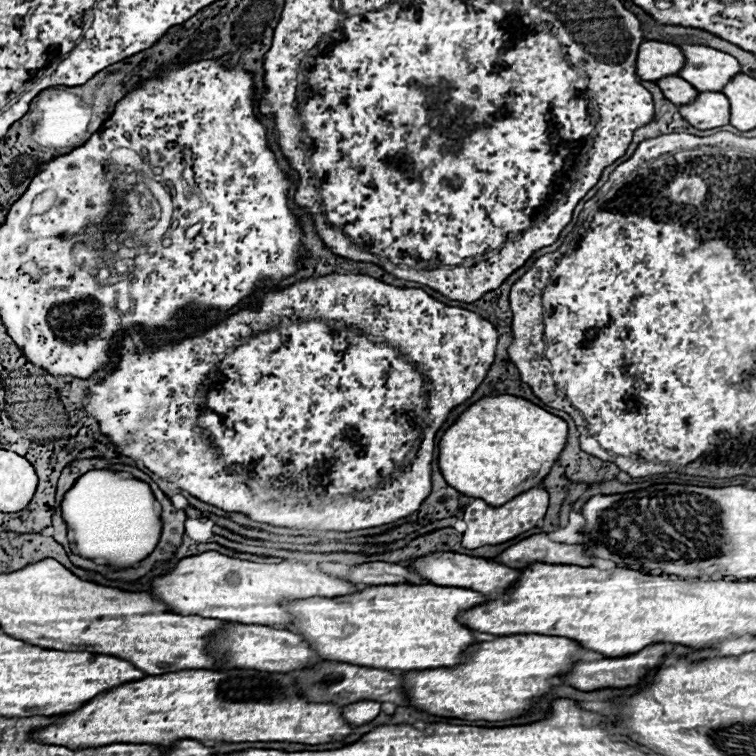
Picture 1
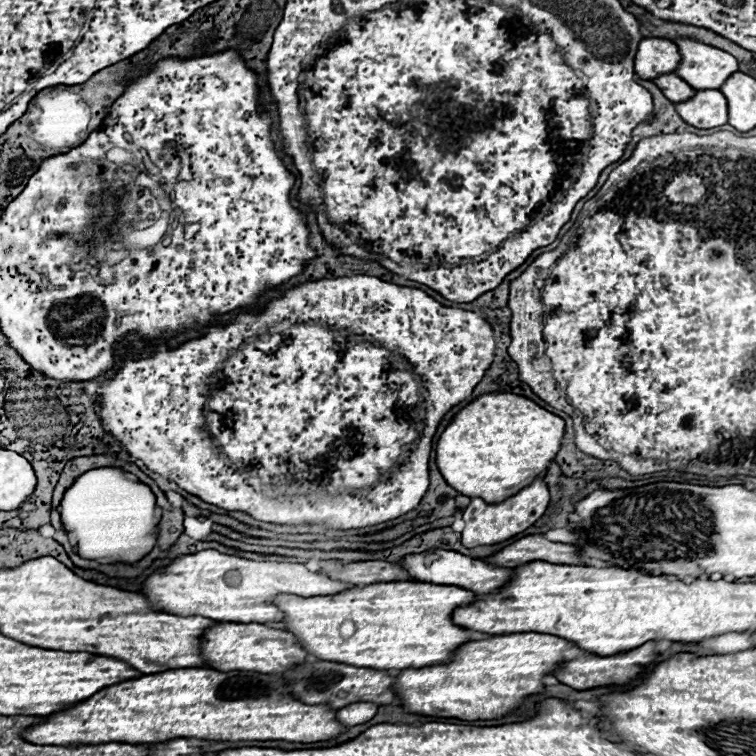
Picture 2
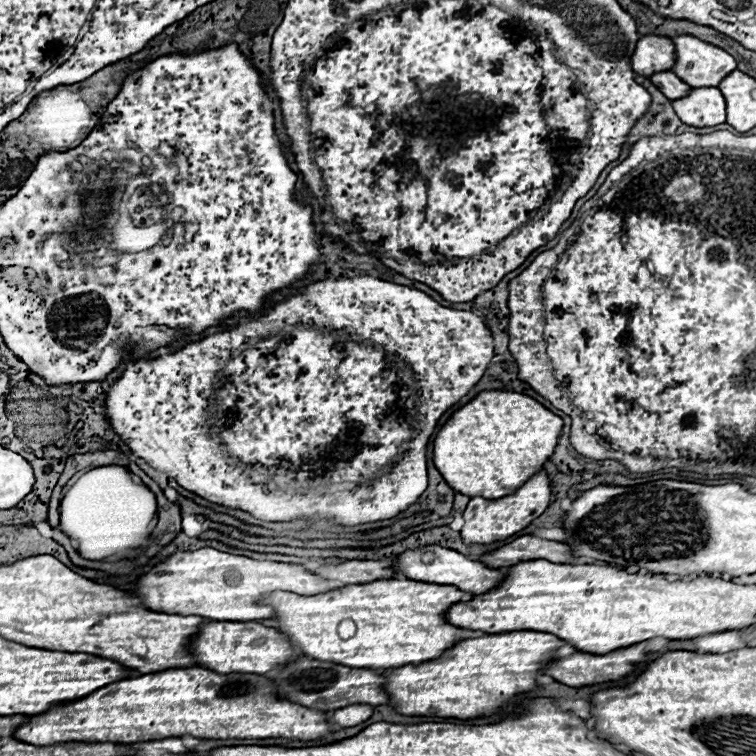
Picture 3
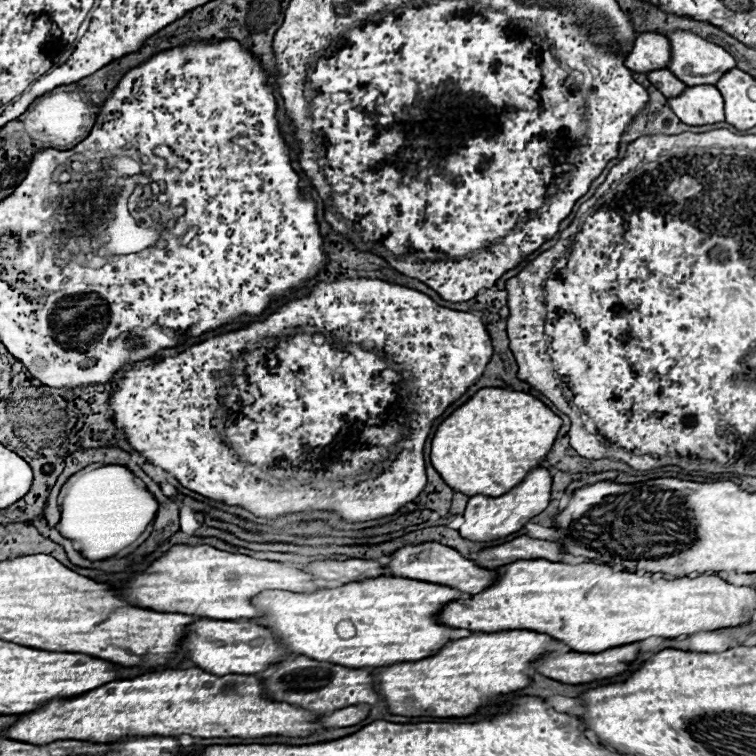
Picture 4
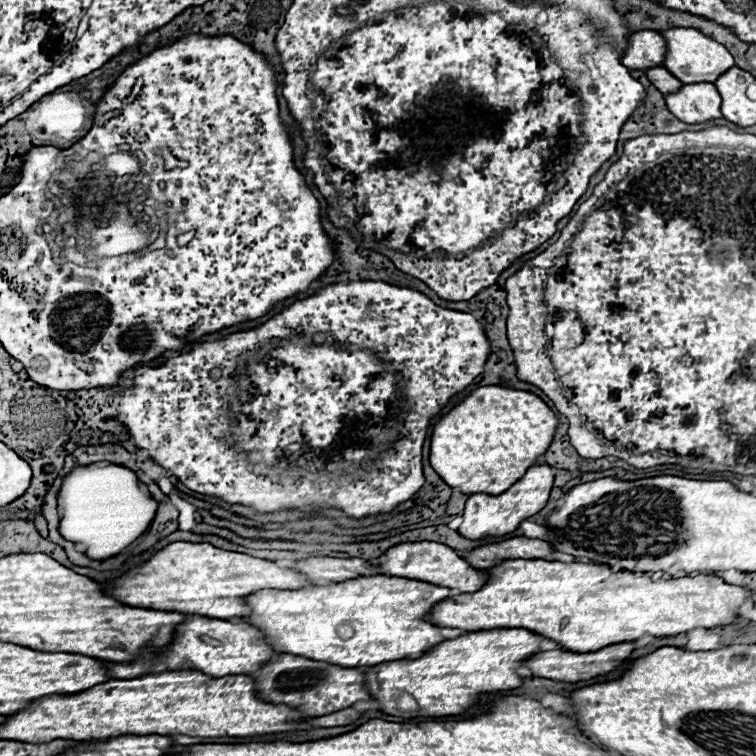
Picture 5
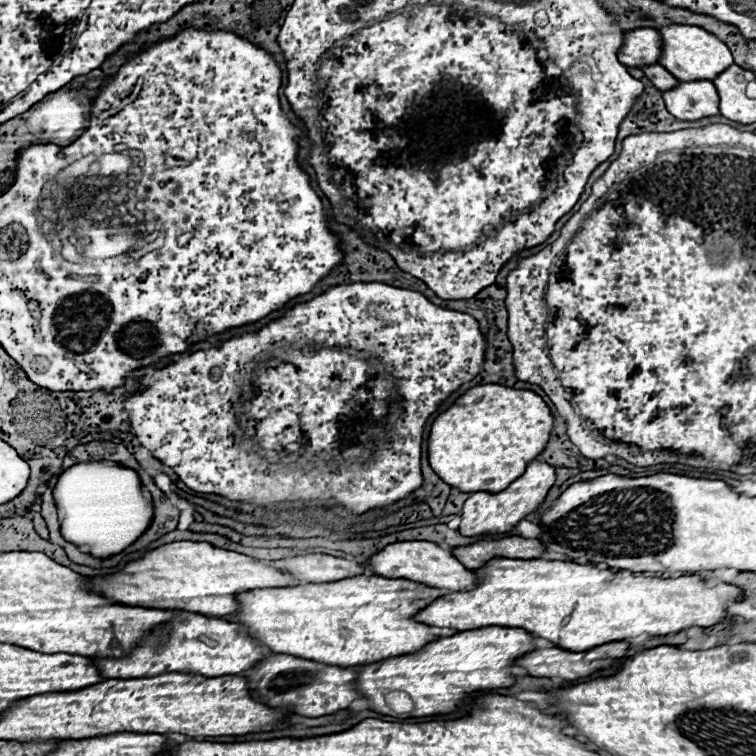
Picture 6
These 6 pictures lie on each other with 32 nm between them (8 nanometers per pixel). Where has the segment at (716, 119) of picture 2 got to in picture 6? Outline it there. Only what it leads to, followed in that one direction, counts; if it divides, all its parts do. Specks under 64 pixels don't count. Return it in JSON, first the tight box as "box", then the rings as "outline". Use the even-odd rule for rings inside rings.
{"box":[662,80,718,120],"outline":[[[710,80],[678,82],[674,88],[662,92],[662,98],[666,102],[668,112],[672,112],[672,116],[676,116],[678,120],[700,120],[718,114],[718,92]]]}

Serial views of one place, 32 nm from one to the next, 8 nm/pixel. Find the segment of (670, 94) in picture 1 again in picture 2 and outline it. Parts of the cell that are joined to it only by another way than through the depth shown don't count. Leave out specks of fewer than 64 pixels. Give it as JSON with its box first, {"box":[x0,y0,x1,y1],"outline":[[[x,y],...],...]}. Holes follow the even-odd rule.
{"box":[652,74,692,102],"outline":[[[664,74],[664,76],[656,76],[652,80],[662,92],[664,96],[668,96],[668,100],[672,102],[680,102],[680,100],[688,100],[688,96],[692,96],[692,88],[690,84],[686,84],[684,80],[680,80],[676,74]]]}

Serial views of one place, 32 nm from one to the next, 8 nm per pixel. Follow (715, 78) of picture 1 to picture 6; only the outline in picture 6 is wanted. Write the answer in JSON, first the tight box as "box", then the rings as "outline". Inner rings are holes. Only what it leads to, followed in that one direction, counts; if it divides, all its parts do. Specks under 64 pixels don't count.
{"box":[656,24,734,80],"outline":[[[668,24],[656,30],[662,38],[660,64],[678,80],[714,80],[724,68],[728,68],[734,62],[728,46],[704,28],[690,24]]]}

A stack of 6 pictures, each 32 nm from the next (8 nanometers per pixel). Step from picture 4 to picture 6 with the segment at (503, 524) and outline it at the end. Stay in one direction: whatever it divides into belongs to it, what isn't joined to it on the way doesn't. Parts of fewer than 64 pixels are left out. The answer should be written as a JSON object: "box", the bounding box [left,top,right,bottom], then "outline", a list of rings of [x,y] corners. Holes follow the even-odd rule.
{"box":[460,460,554,536],"outline":[[[532,460],[526,466],[526,472],[516,478],[506,490],[502,492],[474,492],[470,498],[464,502],[462,508],[462,524],[460,532],[464,536],[488,536],[488,534],[504,534],[516,526],[518,520],[522,520],[526,514],[534,512],[542,500],[546,498],[548,490],[554,484],[554,466],[542,462],[542,460]]]}

